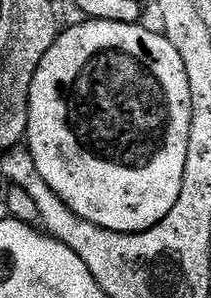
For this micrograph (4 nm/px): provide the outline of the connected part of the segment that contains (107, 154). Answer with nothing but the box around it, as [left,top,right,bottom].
[24,20,192,234]

